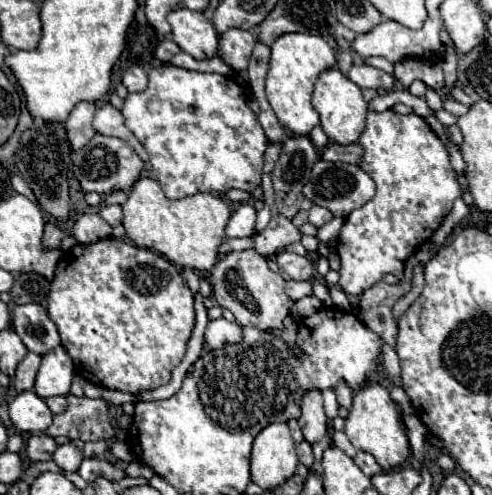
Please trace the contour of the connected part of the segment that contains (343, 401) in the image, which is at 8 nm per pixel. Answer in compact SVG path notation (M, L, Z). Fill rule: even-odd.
M340 381L338 383L336 395L338 395L338 405L342 405L346 409L352 405L352 389L346 385L346 381Z

